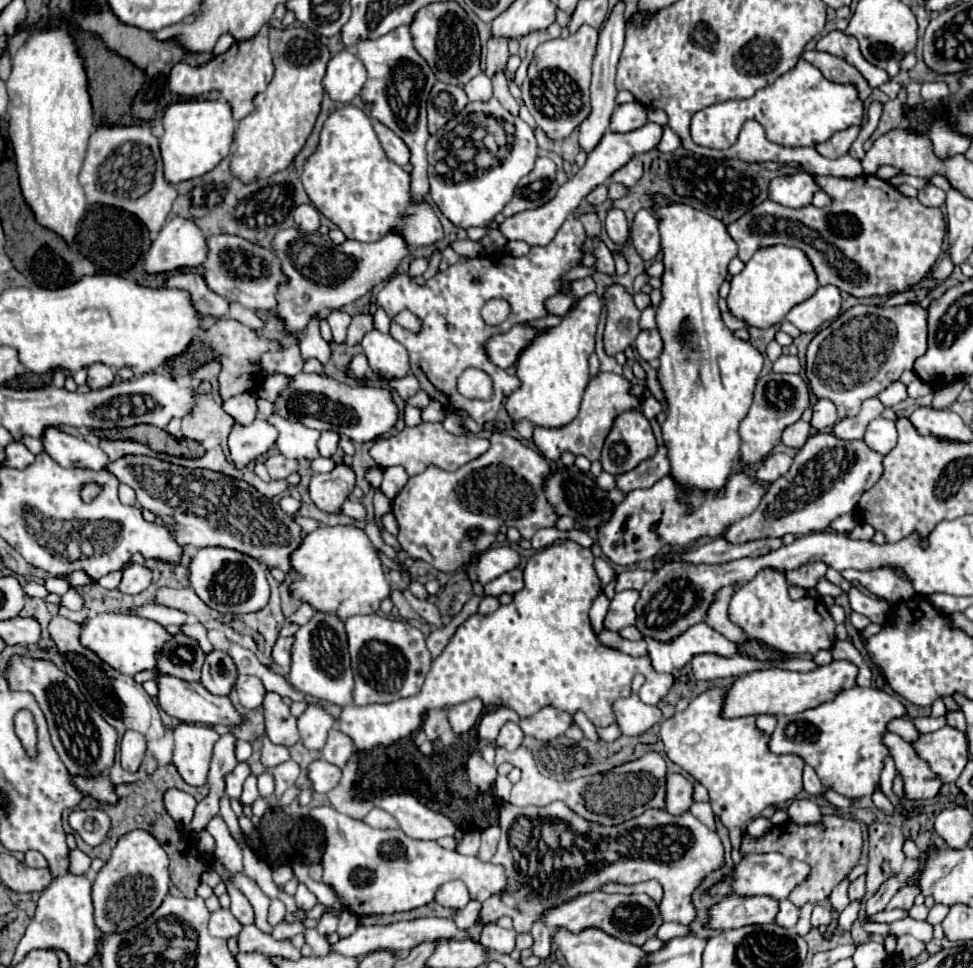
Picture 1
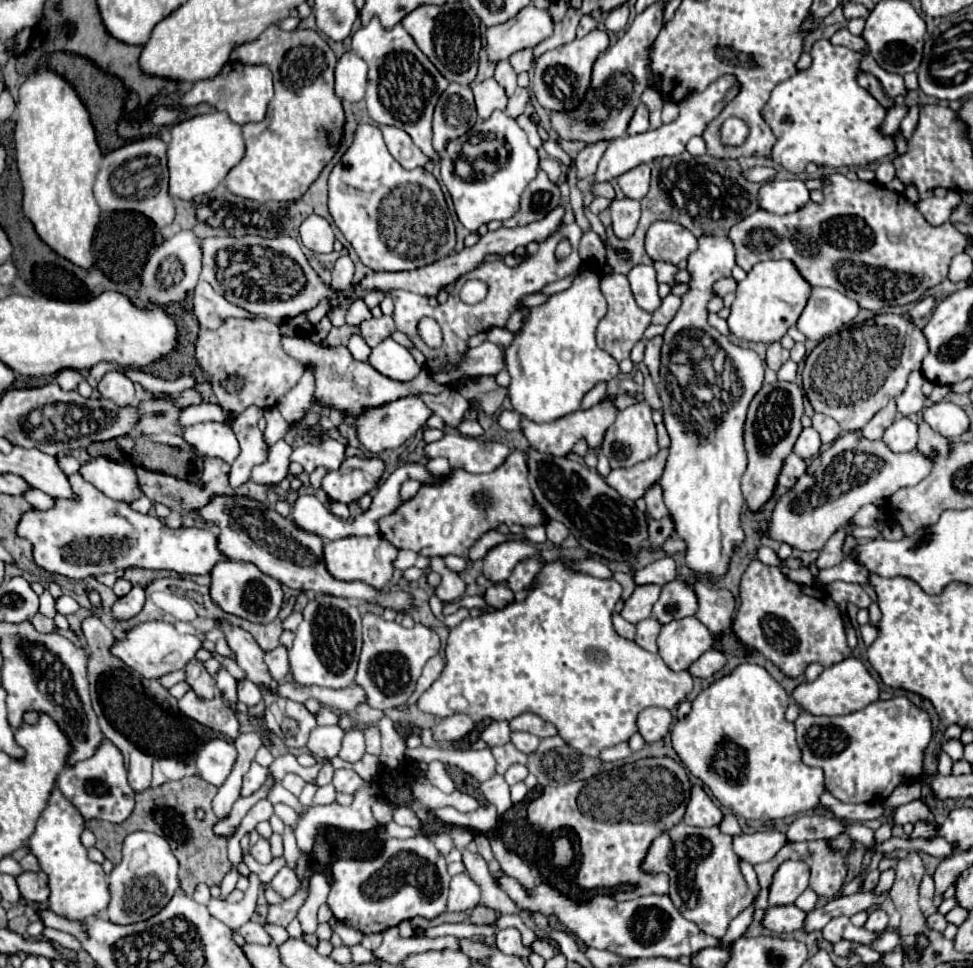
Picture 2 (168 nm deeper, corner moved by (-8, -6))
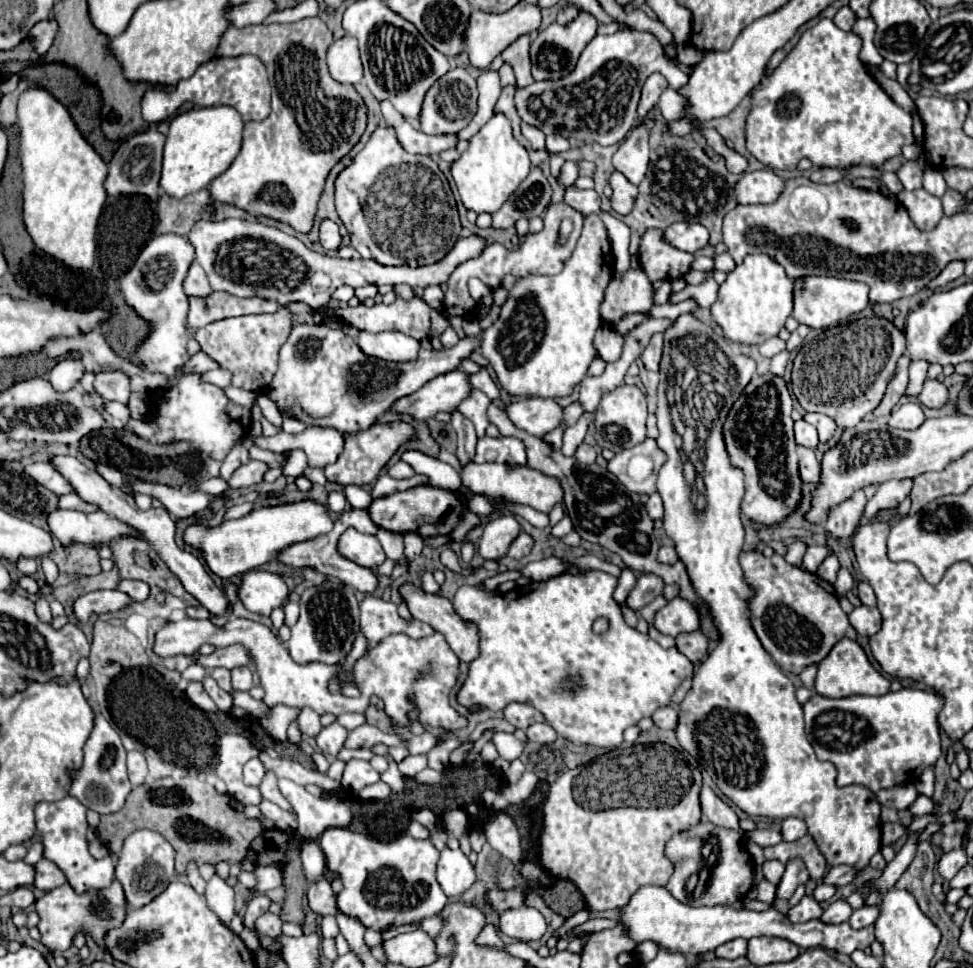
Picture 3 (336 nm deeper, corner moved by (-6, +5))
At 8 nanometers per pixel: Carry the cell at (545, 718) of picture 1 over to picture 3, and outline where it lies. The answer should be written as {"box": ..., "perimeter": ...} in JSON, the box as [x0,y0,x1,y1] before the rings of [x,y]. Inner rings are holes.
{"box":[505,702,545,730],"perimeter":[[[513,702],[513,704],[509,704],[509,706],[505,708],[505,720],[511,722],[515,728],[527,730],[531,724],[535,724],[535,722],[543,722],[545,718],[543,718],[541,712],[537,712],[533,706]]]}

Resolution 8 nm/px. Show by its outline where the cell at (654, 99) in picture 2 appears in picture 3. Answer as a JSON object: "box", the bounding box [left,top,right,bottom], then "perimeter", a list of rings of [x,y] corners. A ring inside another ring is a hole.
{"box":[613,124,649,184],"perimeter":[[[649,124],[637,126],[613,154],[615,170],[619,170],[631,184],[639,184],[647,172],[647,164],[649,164],[647,128]]]}

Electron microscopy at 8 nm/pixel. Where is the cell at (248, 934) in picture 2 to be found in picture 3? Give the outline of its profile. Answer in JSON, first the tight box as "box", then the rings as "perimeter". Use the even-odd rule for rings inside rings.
{"box":[257,912,283,938],"perimeter":[[[265,912],[265,916],[261,916],[261,918],[257,920],[257,930],[259,930],[261,934],[265,934],[265,936],[277,938],[277,936],[281,936],[281,924],[283,924],[283,920],[281,920],[277,914]]]}

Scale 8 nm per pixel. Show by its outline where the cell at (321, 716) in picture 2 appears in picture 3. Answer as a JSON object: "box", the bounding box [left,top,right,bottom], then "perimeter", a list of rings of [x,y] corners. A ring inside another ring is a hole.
{"box":[337,714,365,730],"perimeter":[[[341,714],[339,718],[337,718],[337,722],[341,724],[341,726],[345,726],[347,730],[355,730],[357,726],[361,726],[361,724],[365,724],[365,716],[363,714]]]}

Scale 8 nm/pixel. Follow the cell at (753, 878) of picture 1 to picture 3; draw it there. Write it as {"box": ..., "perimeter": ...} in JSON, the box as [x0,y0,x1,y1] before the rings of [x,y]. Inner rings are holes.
{"box":[777,858,809,900],"perimeter":[[[801,858],[791,860],[787,864],[787,868],[785,868],[785,874],[783,874],[779,886],[777,886],[777,898],[789,900],[793,896],[795,888],[801,886],[801,884],[805,884],[807,880],[809,880],[809,876],[807,876],[807,868],[805,868],[803,860]]]}

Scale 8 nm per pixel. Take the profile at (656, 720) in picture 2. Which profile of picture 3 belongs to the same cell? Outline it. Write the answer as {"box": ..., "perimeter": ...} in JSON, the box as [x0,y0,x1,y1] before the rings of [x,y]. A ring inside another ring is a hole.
{"box":[653,706,679,730],"perimeter":[[[665,706],[665,708],[659,708],[655,714],[653,714],[653,722],[663,728],[663,730],[675,730],[677,728],[677,720],[679,720],[679,712],[673,710],[671,706]]]}

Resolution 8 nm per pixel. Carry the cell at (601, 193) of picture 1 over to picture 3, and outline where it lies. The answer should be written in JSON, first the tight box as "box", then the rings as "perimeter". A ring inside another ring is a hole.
{"box":[563,186,599,216],"perimeter":[[[569,186],[565,190],[565,200],[563,200],[567,206],[571,206],[573,210],[581,212],[583,216],[587,214],[597,214],[599,212],[599,194],[595,190],[579,190],[579,188],[573,188]]]}

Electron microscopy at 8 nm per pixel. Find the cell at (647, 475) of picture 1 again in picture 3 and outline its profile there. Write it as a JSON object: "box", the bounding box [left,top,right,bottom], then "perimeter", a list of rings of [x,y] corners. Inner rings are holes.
{"box":[645,492,663,520],"perimeter":[[[657,492],[653,496],[649,496],[649,502],[645,504],[645,508],[647,508],[647,512],[649,512],[649,516],[653,520],[661,520],[663,518],[663,502],[661,502],[661,496]]]}

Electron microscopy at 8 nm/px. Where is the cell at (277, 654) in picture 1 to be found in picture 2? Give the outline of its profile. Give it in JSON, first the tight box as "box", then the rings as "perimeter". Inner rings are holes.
{"box":[265,645,289,679],"perimeter":[[[279,645],[277,649],[265,653],[265,663],[269,667],[271,677],[275,679],[283,679],[289,673],[289,659],[287,659],[287,649],[283,645]]]}

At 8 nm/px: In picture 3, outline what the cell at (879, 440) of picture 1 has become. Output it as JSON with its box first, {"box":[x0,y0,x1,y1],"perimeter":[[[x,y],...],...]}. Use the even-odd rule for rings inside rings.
{"box":[889,402,925,430],"perimeter":[[[919,402],[901,404],[899,408],[895,408],[891,412],[891,418],[889,418],[889,424],[893,428],[901,428],[901,430],[915,430],[923,422],[925,422],[925,414],[923,414]]]}

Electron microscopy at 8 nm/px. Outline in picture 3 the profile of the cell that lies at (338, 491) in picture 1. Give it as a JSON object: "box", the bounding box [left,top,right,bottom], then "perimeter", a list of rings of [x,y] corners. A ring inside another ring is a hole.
{"box":[325,422,417,486],"perimeter":[[[375,422],[369,430],[363,430],[359,434],[345,438],[343,452],[339,454],[337,462],[333,462],[325,468],[325,476],[329,482],[337,482],[343,486],[347,486],[347,484],[357,484],[357,486],[371,484],[377,478],[379,470],[399,450],[399,446],[409,442],[409,440],[417,440],[417,430],[411,424],[407,424],[407,422],[389,422],[389,424]]]}

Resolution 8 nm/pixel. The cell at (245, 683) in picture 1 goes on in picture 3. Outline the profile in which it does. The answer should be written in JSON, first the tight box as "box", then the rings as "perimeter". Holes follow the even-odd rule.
{"box":[231,666,253,692],"perimeter":[[[239,666],[231,670],[231,684],[233,690],[241,690],[241,692],[249,692],[253,688],[253,676],[251,670],[247,666]]]}

